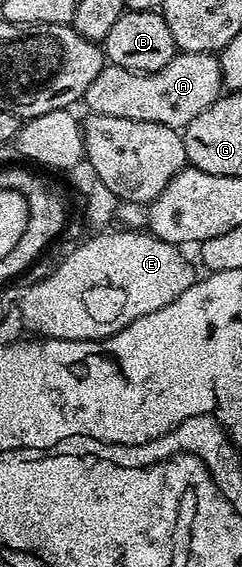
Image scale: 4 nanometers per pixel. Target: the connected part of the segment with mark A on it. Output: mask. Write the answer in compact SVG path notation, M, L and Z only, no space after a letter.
M205 52L176 53L165 68L148 74L126 70L120 66L104 65L102 72L89 84L82 101L87 102L91 114L121 116L129 120L145 120L149 124L165 124L186 128L209 104L221 97L224 89L223 77L219 71L219 60L215 54Z

